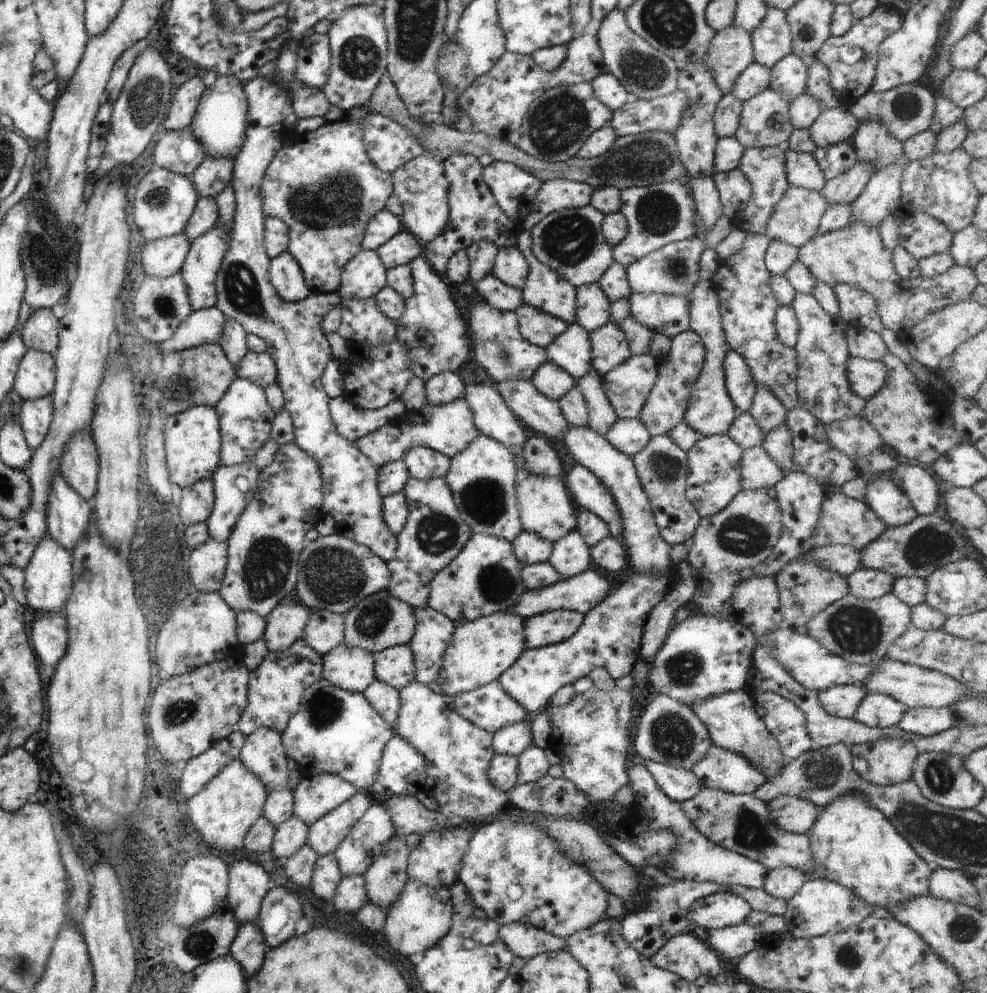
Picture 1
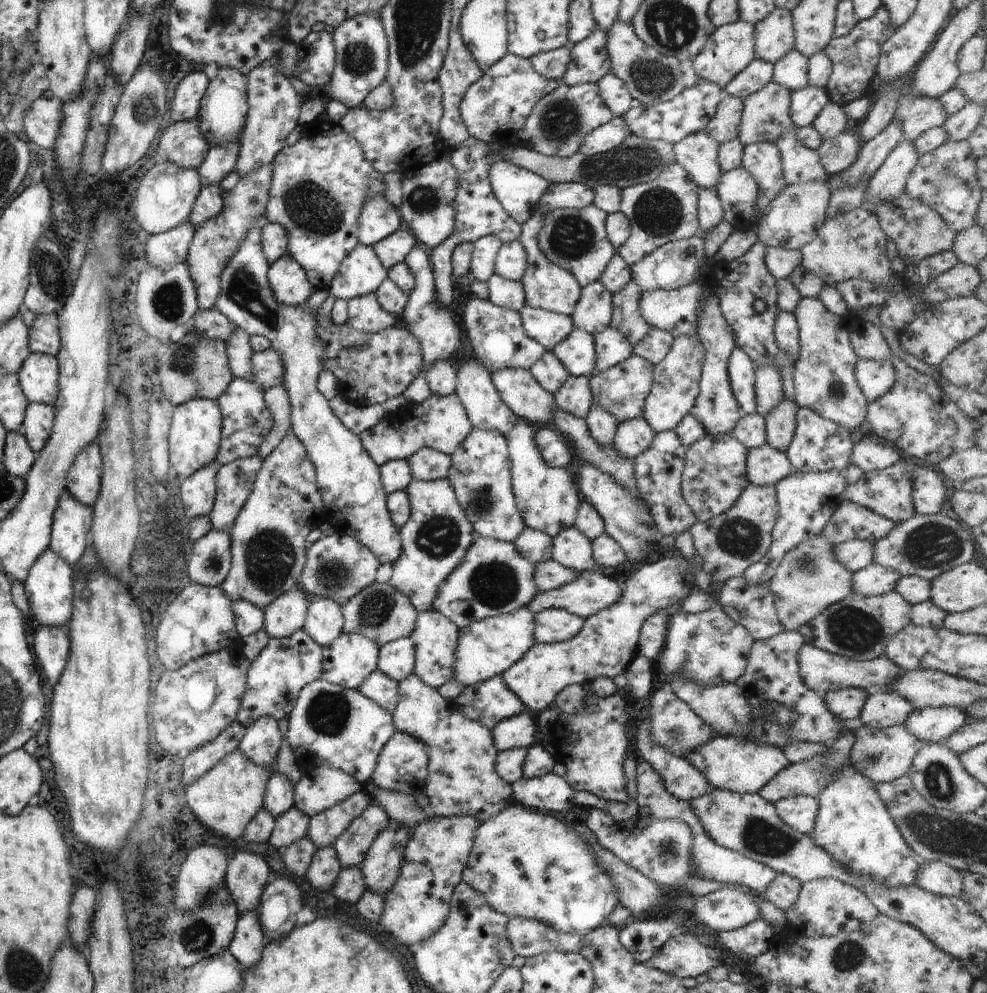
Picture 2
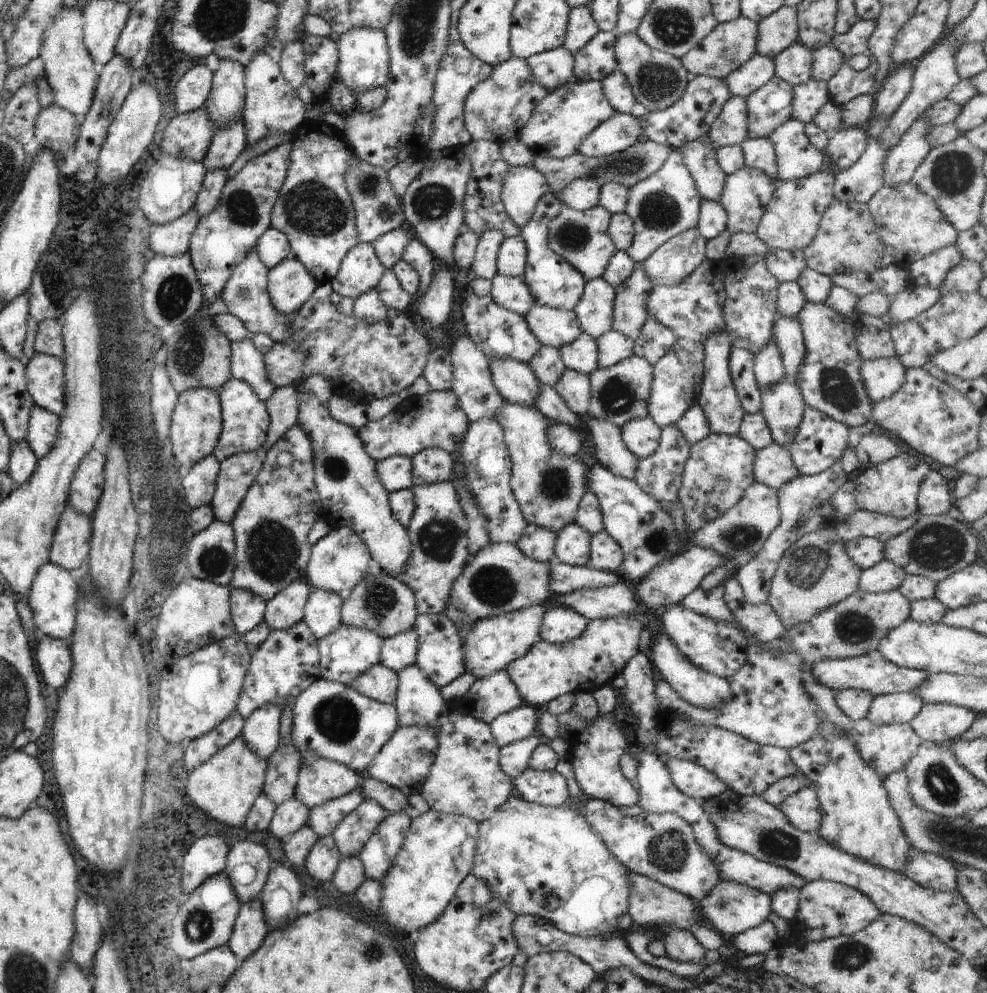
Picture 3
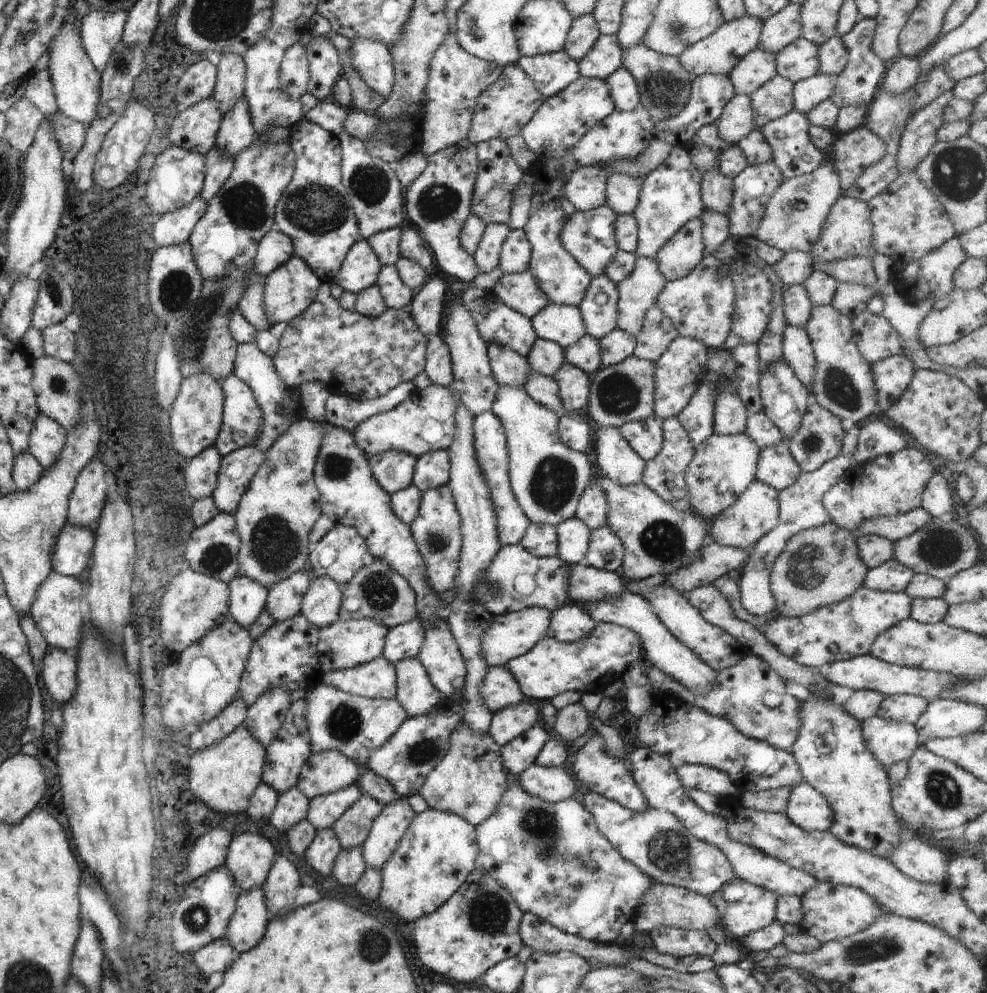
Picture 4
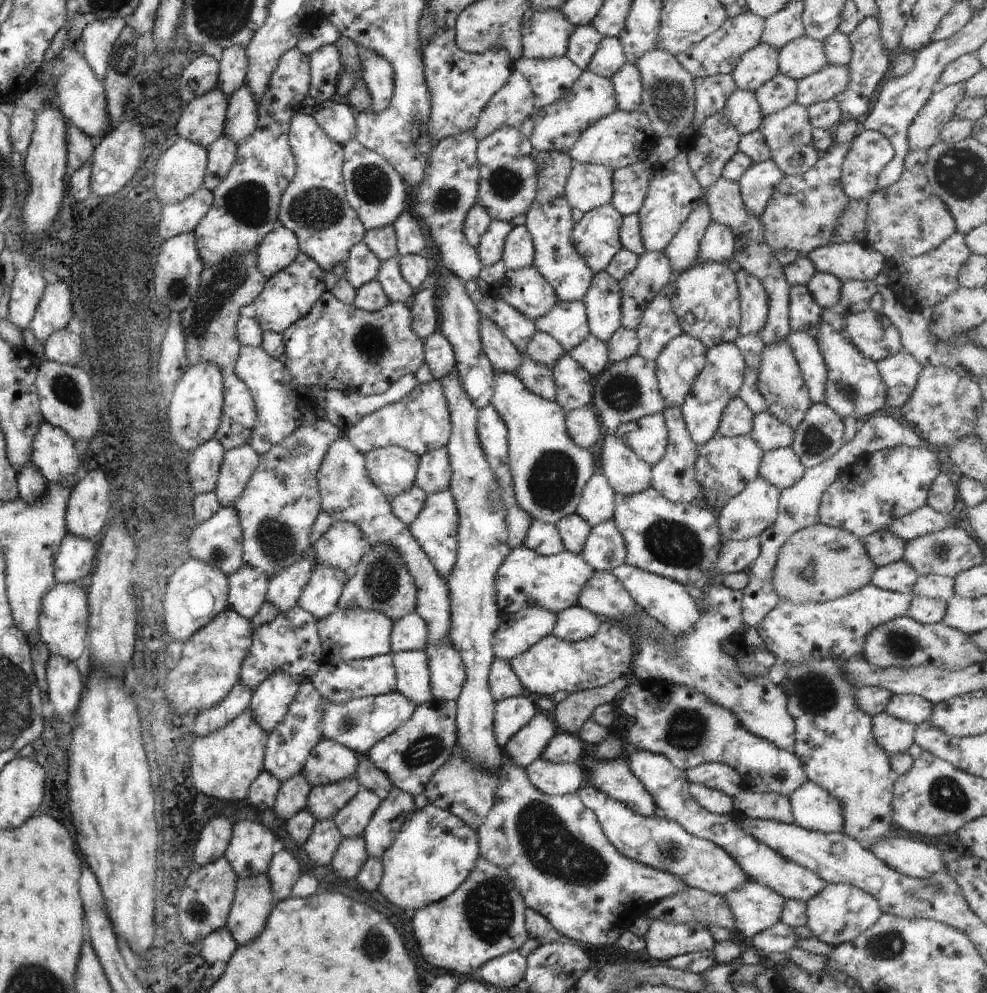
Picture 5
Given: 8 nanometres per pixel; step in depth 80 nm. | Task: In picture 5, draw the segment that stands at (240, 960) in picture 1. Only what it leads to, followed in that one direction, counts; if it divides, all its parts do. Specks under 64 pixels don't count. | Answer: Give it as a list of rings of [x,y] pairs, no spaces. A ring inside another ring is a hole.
[[[265,874],[237,877],[225,926],[232,941],[237,946],[251,942],[251,938],[263,930],[273,905],[270,884]]]

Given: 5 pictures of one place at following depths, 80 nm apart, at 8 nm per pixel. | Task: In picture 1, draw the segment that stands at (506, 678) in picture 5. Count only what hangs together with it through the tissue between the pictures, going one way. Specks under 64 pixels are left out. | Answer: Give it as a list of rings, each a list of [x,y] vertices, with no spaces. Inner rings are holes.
[[[495,680],[452,698],[455,712],[473,726],[493,734],[505,725],[528,720],[530,715]]]

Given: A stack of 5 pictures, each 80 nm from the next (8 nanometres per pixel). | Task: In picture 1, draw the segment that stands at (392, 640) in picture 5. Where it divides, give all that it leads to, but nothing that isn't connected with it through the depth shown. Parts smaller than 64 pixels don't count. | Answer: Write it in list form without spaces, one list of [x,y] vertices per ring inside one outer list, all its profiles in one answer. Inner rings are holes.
[[[407,645],[389,647],[375,653],[373,659],[373,676],[398,691],[415,682],[414,666],[410,648]]]

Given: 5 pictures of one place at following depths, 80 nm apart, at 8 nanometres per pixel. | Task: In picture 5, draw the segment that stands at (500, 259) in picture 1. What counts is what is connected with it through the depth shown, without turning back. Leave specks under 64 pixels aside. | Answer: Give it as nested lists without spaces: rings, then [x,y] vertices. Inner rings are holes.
[[[521,225],[511,227],[502,248],[501,262],[507,271],[530,267],[533,262],[534,248],[527,232]]]

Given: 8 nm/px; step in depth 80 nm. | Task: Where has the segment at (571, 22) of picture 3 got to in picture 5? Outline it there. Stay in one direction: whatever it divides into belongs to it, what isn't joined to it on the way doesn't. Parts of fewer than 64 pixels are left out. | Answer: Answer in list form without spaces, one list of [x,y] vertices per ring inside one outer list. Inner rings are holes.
[[[589,23],[574,26],[568,38],[566,57],[583,71],[593,56],[592,52],[597,48],[601,37]]]

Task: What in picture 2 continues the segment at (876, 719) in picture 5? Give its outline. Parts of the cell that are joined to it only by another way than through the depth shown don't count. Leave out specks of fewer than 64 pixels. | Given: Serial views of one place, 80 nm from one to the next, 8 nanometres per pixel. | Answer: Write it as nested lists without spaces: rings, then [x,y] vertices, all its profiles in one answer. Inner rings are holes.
[[[864,725],[853,730],[855,740],[850,748],[849,764],[857,773],[867,777],[872,784],[888,783],[909,770],[915,753],[924,744],[909,734],[901,725],[885,727],[883,730],[869,729]]]

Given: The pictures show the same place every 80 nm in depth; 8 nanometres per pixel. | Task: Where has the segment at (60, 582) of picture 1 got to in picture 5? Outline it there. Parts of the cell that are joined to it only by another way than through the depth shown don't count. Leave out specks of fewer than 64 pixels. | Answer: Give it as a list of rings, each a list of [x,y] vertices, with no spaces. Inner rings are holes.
[[[53,583],[40,600],[38,638],[47,646],[49,654],[75,662],[87,646],[87,619],[85,593],[73,583]]]

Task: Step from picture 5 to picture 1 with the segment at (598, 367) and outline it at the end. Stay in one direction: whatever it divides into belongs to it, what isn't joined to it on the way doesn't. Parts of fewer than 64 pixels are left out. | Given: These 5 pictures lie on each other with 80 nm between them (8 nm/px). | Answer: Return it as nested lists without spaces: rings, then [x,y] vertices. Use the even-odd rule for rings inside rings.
[[[577,323],[568,324],[544,349],[546,360],[556,364],[571,378],[581,378],[591,369],[589,335]]]

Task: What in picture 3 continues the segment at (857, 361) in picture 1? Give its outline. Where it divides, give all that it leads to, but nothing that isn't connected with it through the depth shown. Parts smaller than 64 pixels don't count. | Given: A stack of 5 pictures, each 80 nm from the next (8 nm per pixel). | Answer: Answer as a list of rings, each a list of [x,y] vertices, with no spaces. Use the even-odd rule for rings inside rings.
[[[896,357],[863,361],[860,364],[862,385],[873,403],[891,396],[903,382],[904,376],[904,366]]]

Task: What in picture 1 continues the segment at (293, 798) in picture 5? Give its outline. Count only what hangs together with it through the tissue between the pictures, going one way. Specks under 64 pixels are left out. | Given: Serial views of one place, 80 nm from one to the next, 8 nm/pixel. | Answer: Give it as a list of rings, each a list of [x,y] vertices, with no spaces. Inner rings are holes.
[[[291,815],[273,831],[270,851],[275,858],[290,857],[301,845],[306,844],[308,826]]]

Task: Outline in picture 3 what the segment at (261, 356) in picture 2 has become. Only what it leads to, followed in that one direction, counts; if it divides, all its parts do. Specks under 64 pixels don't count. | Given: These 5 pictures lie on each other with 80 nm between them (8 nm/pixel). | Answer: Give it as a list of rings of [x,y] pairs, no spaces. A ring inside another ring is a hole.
[[[329,283],[318,284],[309,298],[288,316],[292,332],[284,343],[273,343],[271,350],[262,355],[263,368],[267,380],[275,387],[286,387],[307,376],[324,376],[332,385],[334,394],[341,395],[352,403],[367,404],[382,399],[407,388],[422,374],[430,353],[430,346],[424,334],[417,330],[413,318],[407,311],[390,313],[381,322],[366,325],[355,320],[352,315],[343,316],[330,304]]]

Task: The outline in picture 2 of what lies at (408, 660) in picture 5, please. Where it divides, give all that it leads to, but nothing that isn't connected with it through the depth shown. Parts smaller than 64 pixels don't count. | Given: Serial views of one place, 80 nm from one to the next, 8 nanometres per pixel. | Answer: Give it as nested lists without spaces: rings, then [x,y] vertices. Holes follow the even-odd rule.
[[[411,673],[396,686],[397,704],[392,712],[393,726],[396,731],[408,734],[424,744],[427,753],[427,766],[424,790],[428,805],[435,817],[473,817],[479,824],[495,816],[511,802],[510,784],[503,782],[493,768],[498,750],[493,746],[491,731],[478,722],[463,716],[451,701],[441,697],[433,687],[428,687]]]

